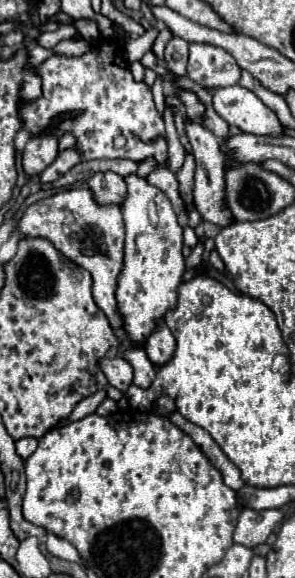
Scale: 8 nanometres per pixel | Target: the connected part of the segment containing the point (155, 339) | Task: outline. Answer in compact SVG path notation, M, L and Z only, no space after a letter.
M160 320L156 324L156 330L146 340L144 350L146 350L146 354L154 366L164 366L174 356L176 340L174 340L170 328L164 324L164 320Z

